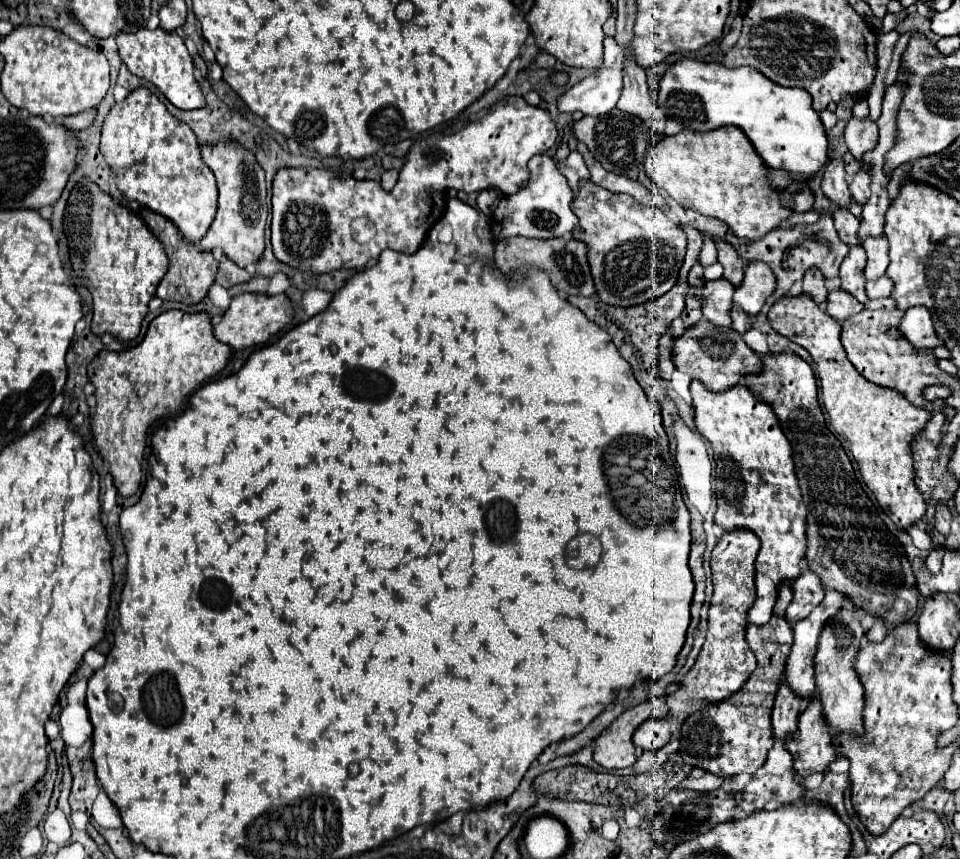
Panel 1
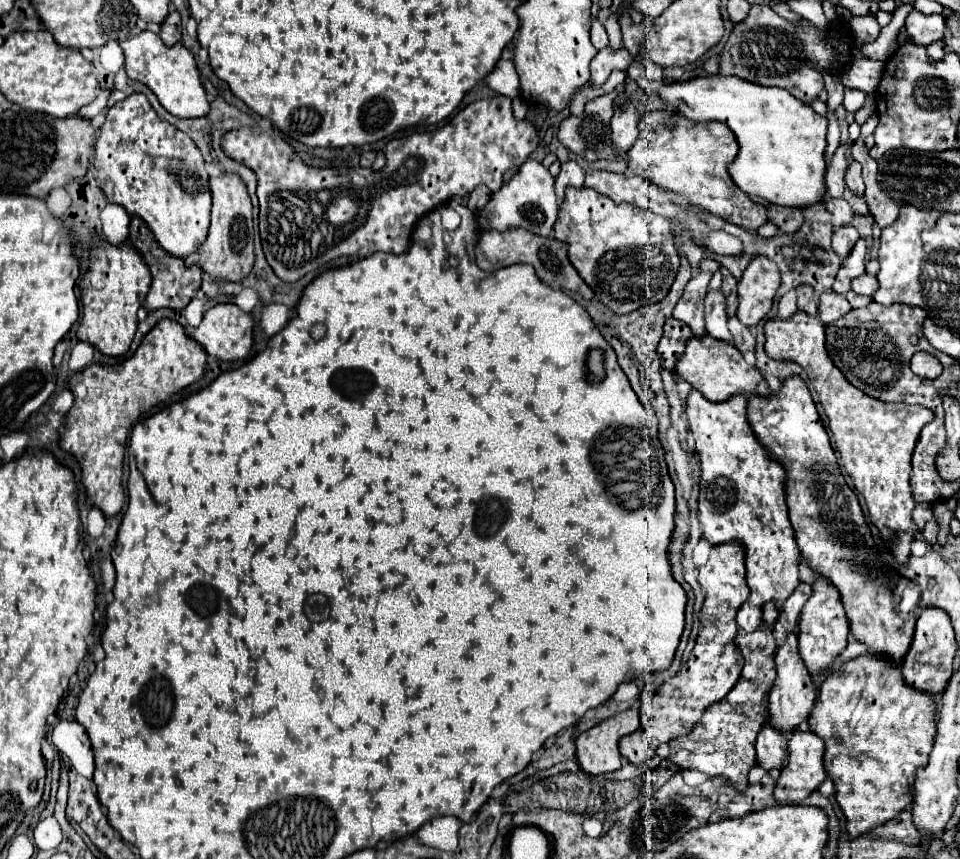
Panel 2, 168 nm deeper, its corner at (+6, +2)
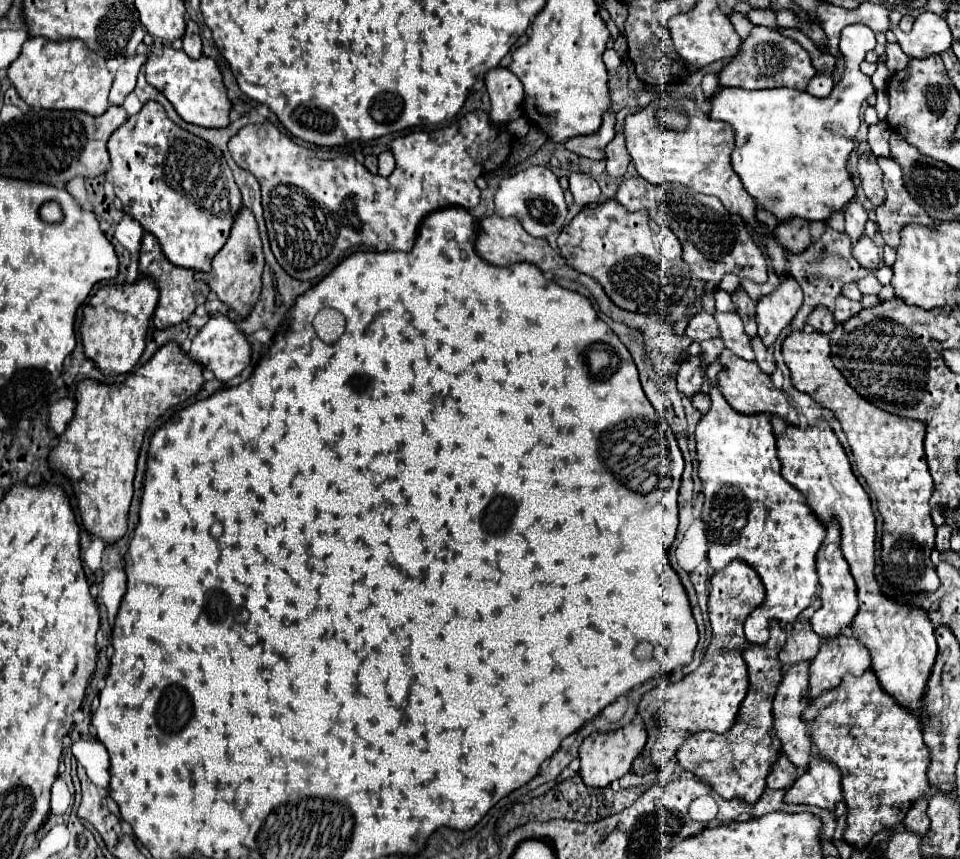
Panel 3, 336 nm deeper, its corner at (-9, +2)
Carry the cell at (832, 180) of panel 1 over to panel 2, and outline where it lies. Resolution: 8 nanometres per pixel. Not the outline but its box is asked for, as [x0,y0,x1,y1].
[824,199,854,227]

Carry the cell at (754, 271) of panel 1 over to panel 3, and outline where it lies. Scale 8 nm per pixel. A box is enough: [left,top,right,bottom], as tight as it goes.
[757,275,803,347]

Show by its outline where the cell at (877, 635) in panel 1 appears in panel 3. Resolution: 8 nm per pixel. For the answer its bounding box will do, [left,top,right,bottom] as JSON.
[807,635,871,701]

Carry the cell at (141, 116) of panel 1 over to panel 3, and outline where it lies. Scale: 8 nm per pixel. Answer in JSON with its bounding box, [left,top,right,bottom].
[105,101,241,271]

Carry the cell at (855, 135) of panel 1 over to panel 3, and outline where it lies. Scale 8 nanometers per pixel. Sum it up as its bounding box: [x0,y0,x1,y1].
[875,157,937,249]

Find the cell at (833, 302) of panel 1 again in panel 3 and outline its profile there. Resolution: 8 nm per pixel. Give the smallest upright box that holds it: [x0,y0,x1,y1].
[833,295,861,323]

